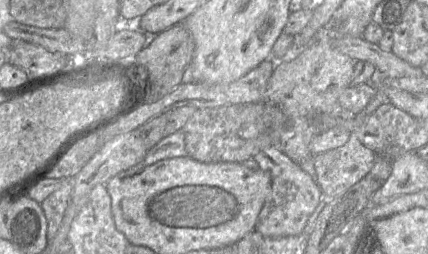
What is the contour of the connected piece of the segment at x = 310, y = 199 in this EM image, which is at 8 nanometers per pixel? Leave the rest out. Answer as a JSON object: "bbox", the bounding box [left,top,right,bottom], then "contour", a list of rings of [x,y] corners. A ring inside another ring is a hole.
{"bbox":[253,146,322,237],"contour":[[[270,146],[253,157],[257,166],[271,176],[271,191],[258,216],[255,231],[263,237],[284,237],[302,233],[308,218],[322,201],[322,192],[313,178],[291,160],[280,147]]]}

